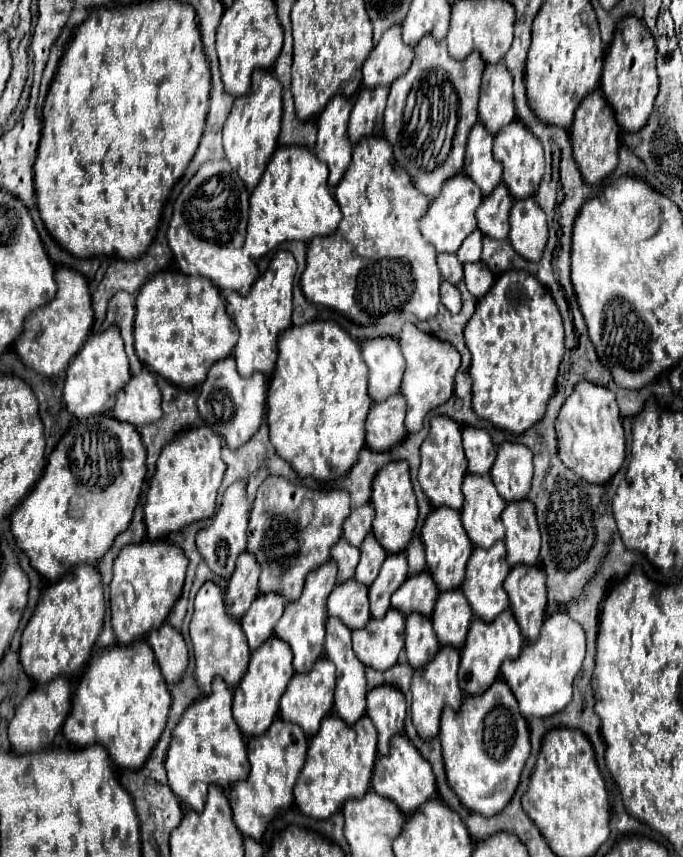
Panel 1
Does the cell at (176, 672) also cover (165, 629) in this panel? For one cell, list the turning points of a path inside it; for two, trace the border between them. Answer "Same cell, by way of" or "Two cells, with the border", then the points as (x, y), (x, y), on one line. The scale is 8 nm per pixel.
Same cell, by way of (174, 647)

